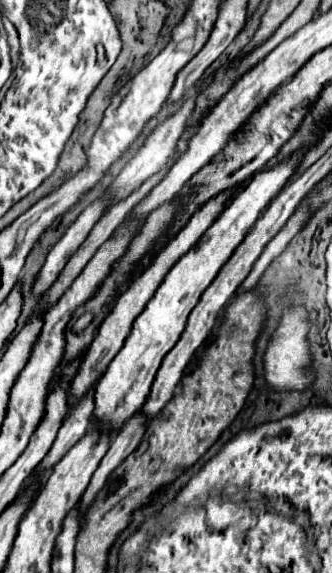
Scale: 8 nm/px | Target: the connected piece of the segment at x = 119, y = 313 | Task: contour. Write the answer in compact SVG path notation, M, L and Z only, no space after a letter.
M231 188L231 190L227 190L227 192L221 192L219 196L215 196L213 200L209 200L199 212L195 212L195 216L189 220L189 224L185 224L185 228L151 260L151 264L145 268L145 272L141 272L141 276L135 276L135 278L131 280L131 284L129 284L129 288L117 298L115 306L111 308L111 314L101 322L101 326L99 326L99 330L97 330L97 336L95 336L95 340L91 342L91 346L89 346L89 350L87 350L87 354L85 354L85 360L83 360L83 364L81 364L75 380L73 380L73 384L71 384L71 398L73 398L73 402L75 402L77 396L83 396L83 394L85 394L85 388L89 388L89 384L95 384L95 382L103 376L103 372L105 372L105 368L109 366L109 362L111 362L111 360L115 358L115 354L123 348L123 342L125 342L125 338L127 338L129 332L131 332L133 320L143 312L145 304L153 298L153 294L155 294L157 286L163 282L165 274L171 270L171 266L173 266L185 252L189 252L189 250L197 244L197 240L201 238L201 234L203 234L203 232L213 224L213 220L223 212L223 204L227 202L227 198L231 196L233 190L235 190L235 188Z

